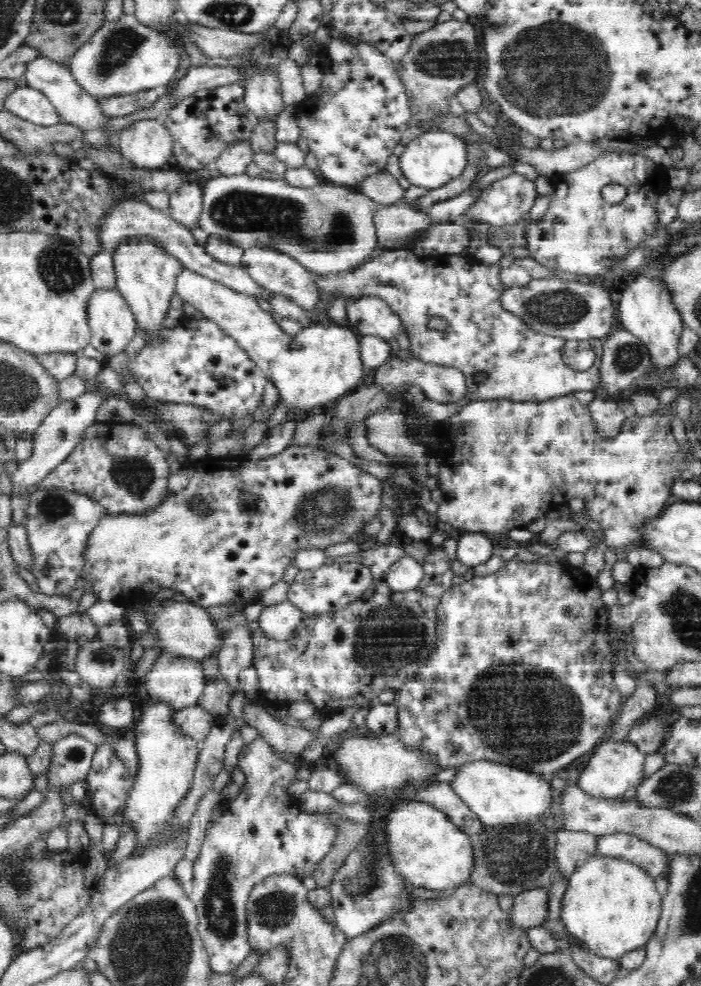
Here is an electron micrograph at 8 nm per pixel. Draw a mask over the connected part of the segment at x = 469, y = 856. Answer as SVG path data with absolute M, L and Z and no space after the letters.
M408 801L396 805L389 813L387 820L387 842L389 852L396 857L397 868L401 870L402 877L418 888L428 890L458 891L468 887L473 882L474 872L478 870L476 848L473 838L462 832L458 825L450 820L445 812L434 808L431 804L422 801Z

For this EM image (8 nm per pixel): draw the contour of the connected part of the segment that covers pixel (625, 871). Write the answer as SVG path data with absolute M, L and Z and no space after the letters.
M589 858L582 868L578 868L567 880L566 890L558 912L559 926L566 937L574 940L574 946L590 958L600 958L619 962L632 951L638 951L649 943L657 929L663 903L653 879L634 864L624 864L622 860Z

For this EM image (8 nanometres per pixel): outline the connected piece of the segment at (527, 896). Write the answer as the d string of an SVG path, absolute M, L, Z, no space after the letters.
M549 887L528 890L513 902L511 921L516 929L542 926L551 909L551 890Z

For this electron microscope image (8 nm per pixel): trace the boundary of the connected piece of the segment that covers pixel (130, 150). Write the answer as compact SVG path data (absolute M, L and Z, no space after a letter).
M155 119L133 121L119 134L120 154L140 170L159 171L174 156L174 140Z

